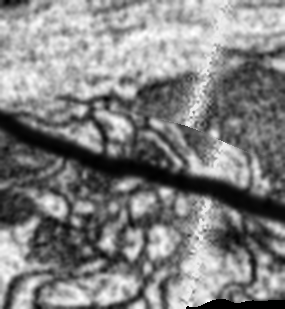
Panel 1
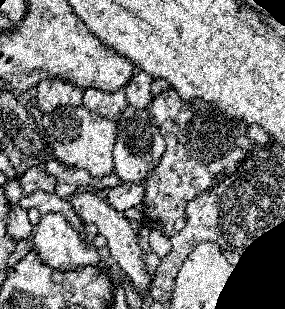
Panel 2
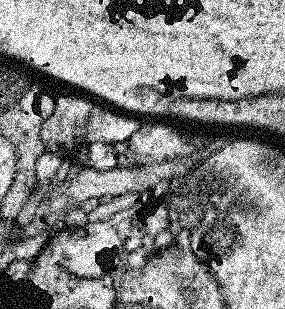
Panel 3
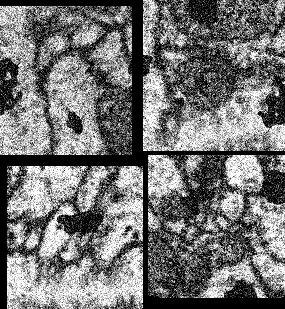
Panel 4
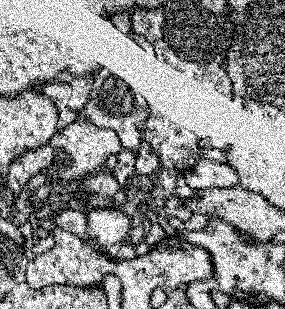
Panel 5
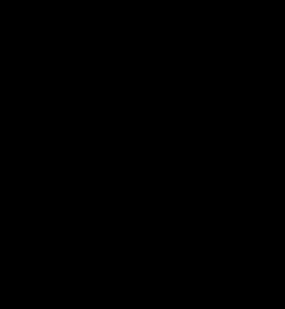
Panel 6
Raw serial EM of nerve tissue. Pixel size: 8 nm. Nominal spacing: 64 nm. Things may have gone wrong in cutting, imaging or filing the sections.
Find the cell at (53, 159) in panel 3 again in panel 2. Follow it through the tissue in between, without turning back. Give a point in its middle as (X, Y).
(160, 244)

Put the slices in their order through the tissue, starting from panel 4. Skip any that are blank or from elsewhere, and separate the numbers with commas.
4, 5, 1, 2, 3

